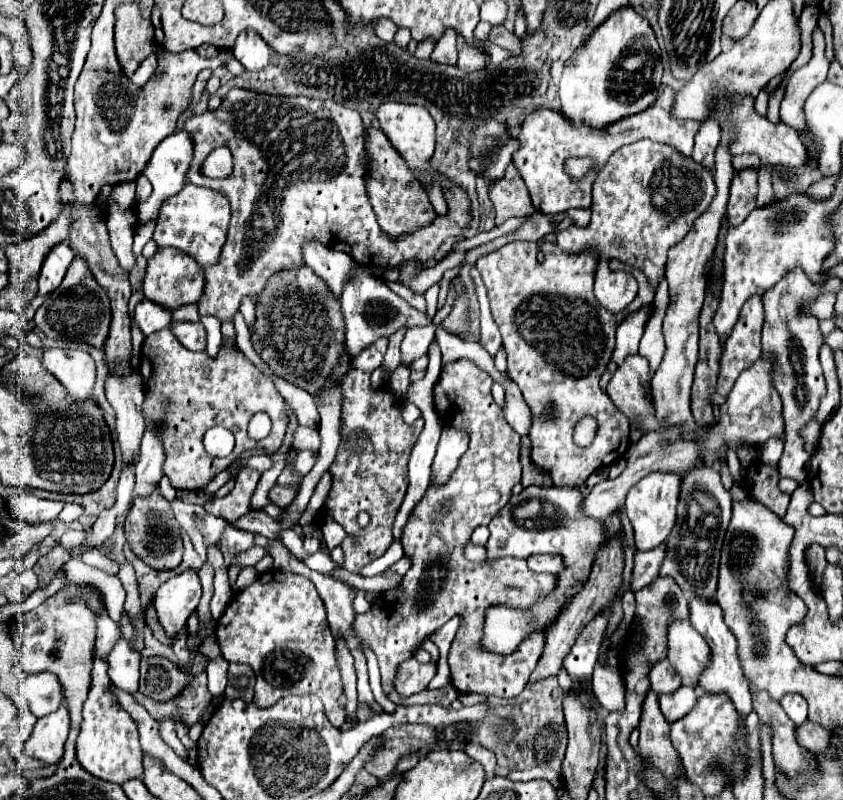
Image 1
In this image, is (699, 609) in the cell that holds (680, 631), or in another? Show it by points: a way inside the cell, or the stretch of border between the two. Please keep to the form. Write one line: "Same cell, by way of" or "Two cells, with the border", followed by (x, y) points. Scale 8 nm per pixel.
Two cells, with the border (689, 620), (693, 624), (694, 630), (697, 630), (700, 636), (706, 640), (711, 650), (711, 662), (699, 677), (699, 688)

